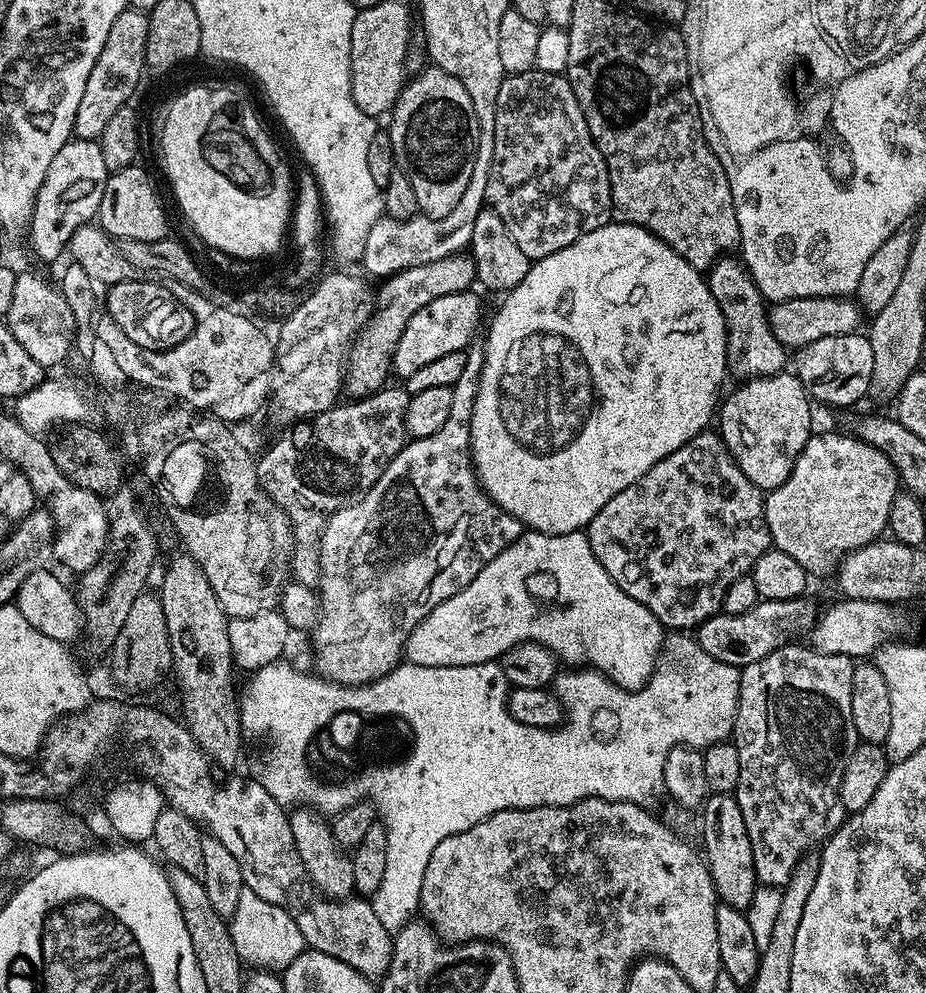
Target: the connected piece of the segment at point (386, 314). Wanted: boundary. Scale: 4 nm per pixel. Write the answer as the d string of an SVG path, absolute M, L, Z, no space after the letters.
M467 251L456 252L453 256L407 268L387 277L380 288L384 305L371 313L368 323L361 328L349 351L343 382L347 395L349 392L352 398L369 396L385 387L392 372L392 355L398 346L398 338L402 338L402 330L406 330L406 322L410 322L410 318L414 318L422 306L434 302L434 298L469 291L476 283L476 266Z

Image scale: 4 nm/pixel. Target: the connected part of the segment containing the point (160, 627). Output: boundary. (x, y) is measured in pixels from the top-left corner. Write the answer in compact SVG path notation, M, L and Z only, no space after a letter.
M145 590L134 598L130 615L126 618L118 638L113 642L112 668L116 676L128 688L152 688L164 675L172 672L172 651L166 626L166 614L155 591Z

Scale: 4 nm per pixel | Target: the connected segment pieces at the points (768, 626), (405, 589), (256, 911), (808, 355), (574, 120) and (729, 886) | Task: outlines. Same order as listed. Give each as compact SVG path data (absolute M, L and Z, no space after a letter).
M803 596L798 599L765 600L754 605L742 614L721 612L700 624L696 630L696 641L704 653L710 654L716 661L726 662L743 668L766 658L776 648L785 643L788 634L804 630L809 631L818 619L818 607Z
M472 346L467 349L467 353L466 366L462 369L458 382L454 382L452 387L454 406L450 409L450 418L446 418L446 423L437 432L430 434L430 438L409 439L405 443L404 449L386 466L386 470L382 470L378 482L374 482L374 486L370 486L368 492L353 500L342 510L335 512L326 522L320 543L322 549L320 563L324 566L324 575L321 576L318 585L322 615L319 624L314 629L316 637L313 638L312 644L316 647L317 656L317 660L315 656L314 668L316 664L317 670L320 671L317 673L323 679L330 680L334 684L369 684L392 671L397 664L401 663L404 644L408 641L409 634L422 622L422 618L426 618L426 614L430 614L434 610L434 606L446 602L446 598L450 598L454 594L458 594L458 590L470 586L470 582L480 573L482 566L486 566L498 554L502 554L502 550L507 544L514 543L526 531L518 518L506 514L506 510L502 510L502 506L495 504L484 492L480 479L476 477L476 470L472 466L470 424L474 414L474 398L478 394L478 382L484 365L484 349L480 346Z
M244 888L242 898L238 898L238 910L230 918L230 927L234 946L243 963L248 966L256 964L252 966L259 966L264 970L283 970L290 966L290 962L294 962L294 958L298 958L298 954L306 951L302 930L298 930L298 922L287 908L274 906L274 902L266 902L266 898L258 898L258 894L254 894L254 890L249 888Z
M859 331L838 338L818 338L818 342L810 342L795 353L794 371L813 401L848 408L858 403L868 391L873 391L874 350L867 335Z
M517 72L505 75L502 86L498 90L498 102L496 103L496 117L494 118L494 138L490 141L492 149L492 165L490 166L490 178L486 182L486 204L493 208L506 222L506 230L510 230L510 235L514 237L514 242L522 249L522 254L526 254L529 260L535 262L570 246L582 234L590 230L598 230L603 224L609 223L613 219L614 209L612 207L612 187L610 186L610 174L608 173L608 163L604 161L604 156L598 150L594 138L590 134L590 126L586 122L586 114L570 86L567 75L558 72Z
M718 792L709 795L702 805L704 812L703 855L712 880L716 883L716 895L731 908L746 910L754 898L758 881L754 870L754 850L750 846L750 834L746 832L746 818L738 806L735 795Z

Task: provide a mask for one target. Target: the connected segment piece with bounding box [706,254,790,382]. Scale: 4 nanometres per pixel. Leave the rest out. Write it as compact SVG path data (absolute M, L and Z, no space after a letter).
M732 254L721 256L712 263L711 268L707 269L706 279L710 294L714 294L722 310L722 318L726 322L729 373L733 377L736 375L737 381L743 382L785 371L790 364L789 349L785 348L782 342L778 342L778 338L774 338L774 330L770 330L765 298L752 281L748 265L743 259Z

